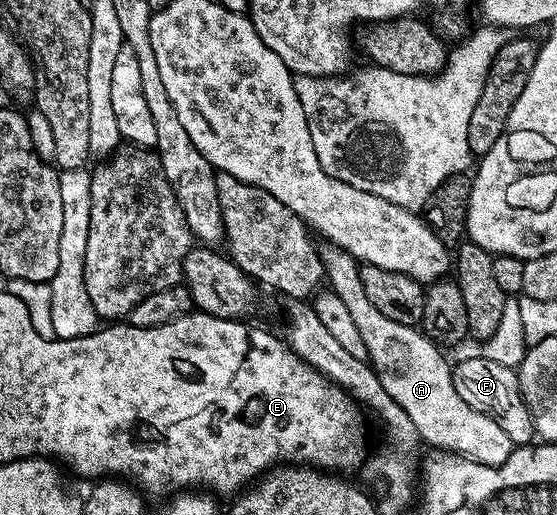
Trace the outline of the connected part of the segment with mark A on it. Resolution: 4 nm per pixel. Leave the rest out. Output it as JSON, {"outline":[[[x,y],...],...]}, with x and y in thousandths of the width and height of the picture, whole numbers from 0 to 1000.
{"outline":[[[596,476],[578,478],[573,487],[576,511],[583,517],[582,540],[591,542],[589,555],[605,571],[609,584],[623,592],[623,602],[630,606],[630,617],[637,621],[637,633],[645,639],[645,654],[652,654],[652,670],[659,670],[662,687],[661,703],[671,720],[677,722],[680,740],[695,763],[702,763],[702,779],[738,810],[738,825],[745,825],[750,847],[758,854],[765,852],[774,860],[774,868],[790,872],[801,880],[828,883],[835,891],[844,891],[867,903],[883,907],[901,907],[917,887],[925,862],[910,841],[903,841],[903,825],[896,825],[883,806],[867,802],[860,794],[846,794],[824,763],[817,763],[817,740],[813,738],[813,717],[808,699],[792,685],[794,676],[763,650],[761,643],[749,635],[716,631],[716,623],[702,623],[702,616],[688,616],[666,584],[659,584],[659,569],[652,569],[652,546],[648,544],[648,518],[632,495],[625,495],[614,480]]]}

